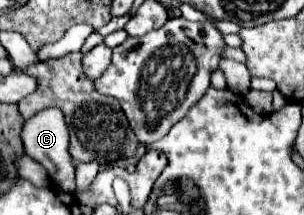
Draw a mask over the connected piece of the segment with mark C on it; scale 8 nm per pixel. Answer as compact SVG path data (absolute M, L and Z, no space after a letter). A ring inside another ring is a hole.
M44 109L40 113L36 113L32 119L28 119L24 123L24 129L22 129L22 141L24 141L24 147L26 147L26 153L38 161L48 173L50 173L50 179L54 181L54 185L58 189L62 189L64 193L72 193L74 191L74 161L72 157L68 155L68 129L66 129L66 123L64 123L64 115L60 109Z

